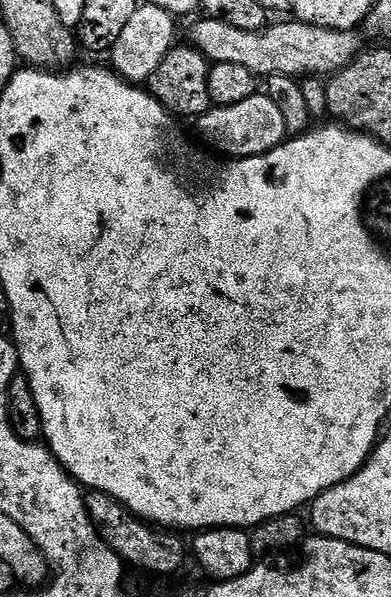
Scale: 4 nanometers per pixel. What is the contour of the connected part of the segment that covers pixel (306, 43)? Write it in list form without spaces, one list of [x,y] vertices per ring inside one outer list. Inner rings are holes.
[[[201,18],[189,32],[188,43],[200,50],[210,65],[232,62],[251,70],[258,78],[271,76],[292,76],[294,78],[328,78],[339,69],[347,67],[362,51],[363,44],[357,41],[356,31],[340,32],[330,28],[319,28],[314,24],[270,23],[260,32],[239,30],[239,26],[227,26],[227,22]]]

